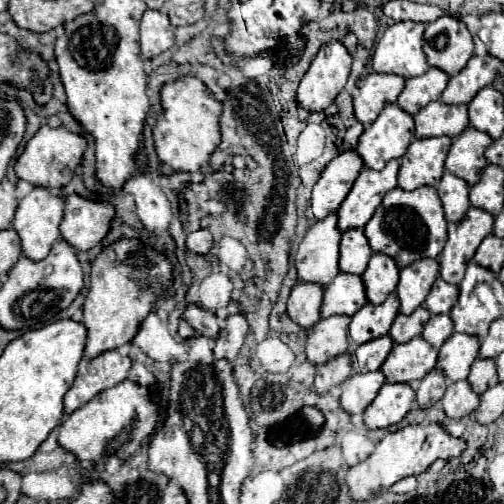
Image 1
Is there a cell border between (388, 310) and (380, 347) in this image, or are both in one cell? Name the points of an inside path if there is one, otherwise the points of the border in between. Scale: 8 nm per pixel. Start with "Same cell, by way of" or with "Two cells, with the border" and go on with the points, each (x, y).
Two cells, with the border (352, 346), (358, 347), (360, 344), (374, 340), (374, 338), (380, 338), (380, 336), (389, 334)

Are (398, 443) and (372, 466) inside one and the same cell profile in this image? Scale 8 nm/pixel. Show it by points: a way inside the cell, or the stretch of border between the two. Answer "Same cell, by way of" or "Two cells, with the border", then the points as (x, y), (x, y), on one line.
Same cell, by way of (389, 457)

